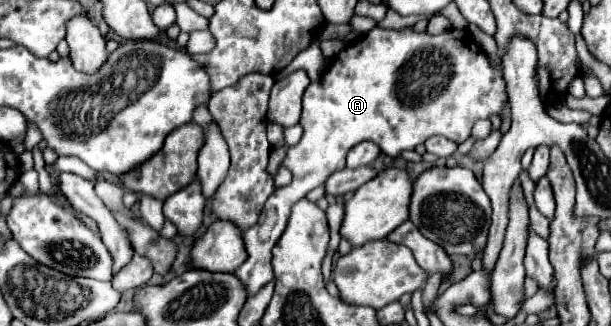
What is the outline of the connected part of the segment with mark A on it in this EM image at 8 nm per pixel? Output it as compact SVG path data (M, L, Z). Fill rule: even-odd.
M372 28L364 38L354 40L348 48L344 48L330 64L330 70L322 74L318 84L310 84L302 98L302 116L300 126L304 128L302 140L288 148L284 158L284 166L292 172L292 182L280 190L276 190L268 200L260 214L258 224L244 232L244 246L248 252L248 260L234 272L236 278L244 284L248 298L252 298L266 282L270 282L270 258L272 246L278 242L282 230L286 228L290 208L294 202L304 198L312 188L326 182L326 178L344 168L346 152L362 140L370 140L388 156L398 156L402 150L414 150L418 144L424 144L430 136L446 136L456 144L462 144L472 126L478 120L490 120L492 116L500 116L508 102L506 82L500 70L492 70L488 56L472 42L466 30L446 30L438 36L430 36L426 32L404 30L386 30Z

